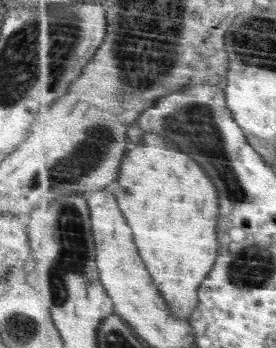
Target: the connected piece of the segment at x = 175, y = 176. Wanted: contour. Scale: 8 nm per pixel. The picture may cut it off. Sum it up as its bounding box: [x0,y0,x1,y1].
[111,133,220,320]

